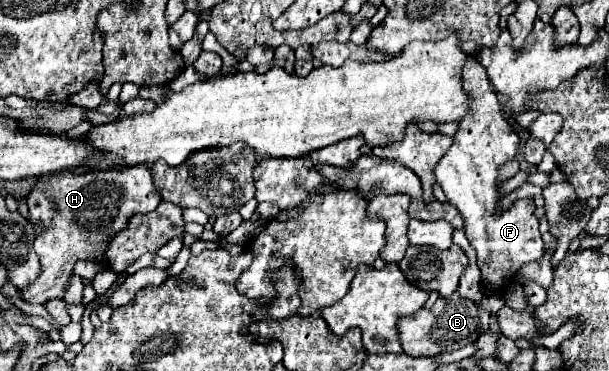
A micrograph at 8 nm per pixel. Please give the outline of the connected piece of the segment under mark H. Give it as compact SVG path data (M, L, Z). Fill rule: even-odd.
M142 165L130 169L90 169L84 173L62 171L58 177L40 177L26 199L30 223L42 227L42 233L34 240L41 273L30 289L22 291L28 303L46 303L52 297L62 297L74 275L76 261L100 259L106 253L106 245L126 227L132 215L150 213L160 203L158 193L154 193L152 175Z

